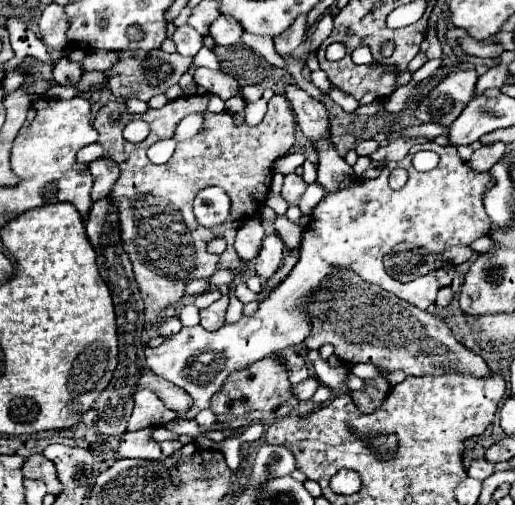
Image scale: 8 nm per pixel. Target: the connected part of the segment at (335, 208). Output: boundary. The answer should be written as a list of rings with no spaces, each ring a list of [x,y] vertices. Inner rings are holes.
[[[426,141],[416,143],[402,161],[386,163],[378,177],[354,179],[348,187],[326,193],[320,205],[314,207],[310,223],[304,229],[298,263],[294,265],[290,275],[280,281],[264,301],[260,301],[260,307],[252,317],[242,317],[232,325],[226,323],[214,333],[206,331],[200,325],[182,327],[182,331],[170,337],[166,343],[158,347],[146,347],[144,353],[150,371],[182,387],[194,399],[194,407],[190,407],[186,413],[174,413],[166,409],[150,389],[142,389],[134,395],[134,411],[128,421],[128,431],[158,427],[178,417],[194,419],[198,411],[208,409],[210,397],[222,387],[222,381],[232,371],[246,369],[266,355],[304,343],[304,339],[312,331],[308,301],[318,291],[320,283],[338,269],[350,269],[364,281],[380,285],[382,289],[416,305],[418,309],[426,309],[428,305],[432,305],[440,289],[436,277],[438,269],[432,269],[430,273],[420,275],[414,281],[402,283],[386,273],[382,257],[398,243],[412,243],[424,253],[442,257],[450,247],[470,245],[482,235],[488,235],[492,223],[484,211],[482,197],[492,185],[494,179],[490,171],[470,169],[470,165],[458,155],[454,145],[442,147],[434,141]],[[422,149],[436,151],[440,155],[440,163],[426,173],[420,173],[412,167],[412,155]],[[396,167],[406,169],[410,175],[408,183],[398,191],[388,185],[388,175]]]

